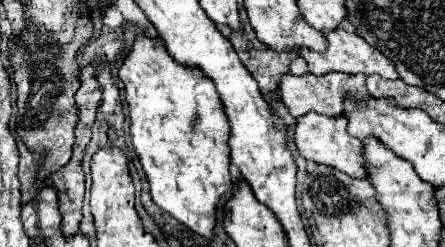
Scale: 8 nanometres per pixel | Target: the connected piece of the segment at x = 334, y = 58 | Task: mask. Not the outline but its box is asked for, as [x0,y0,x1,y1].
[298,29,398,79]

